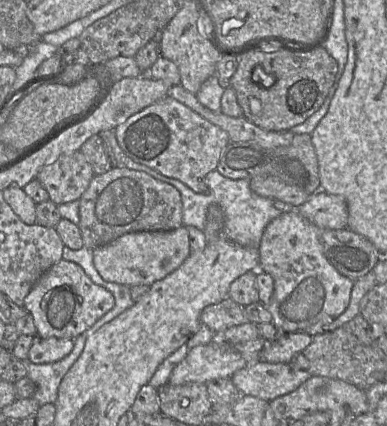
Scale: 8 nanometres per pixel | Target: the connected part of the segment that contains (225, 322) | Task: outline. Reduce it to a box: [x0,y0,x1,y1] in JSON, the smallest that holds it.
[200,297,248,335]

